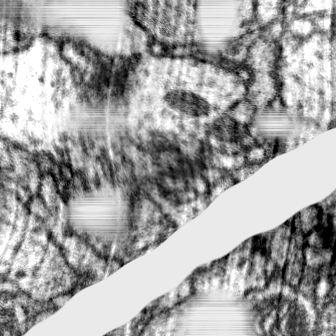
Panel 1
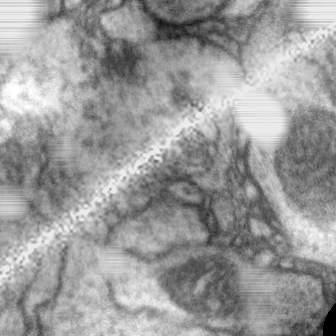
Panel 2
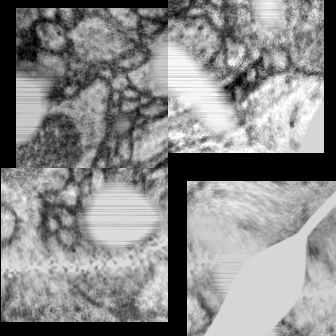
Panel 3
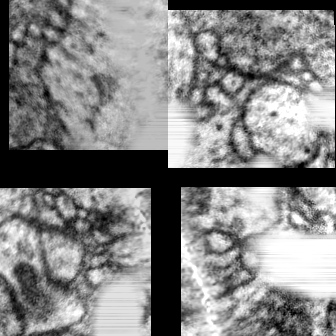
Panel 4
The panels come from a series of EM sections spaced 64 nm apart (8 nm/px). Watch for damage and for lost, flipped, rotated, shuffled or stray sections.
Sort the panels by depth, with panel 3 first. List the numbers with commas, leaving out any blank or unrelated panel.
3, 4, 2, 1

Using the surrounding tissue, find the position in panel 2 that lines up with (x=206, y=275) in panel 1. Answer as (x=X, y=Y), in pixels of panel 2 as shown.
(x=123, y=217)

